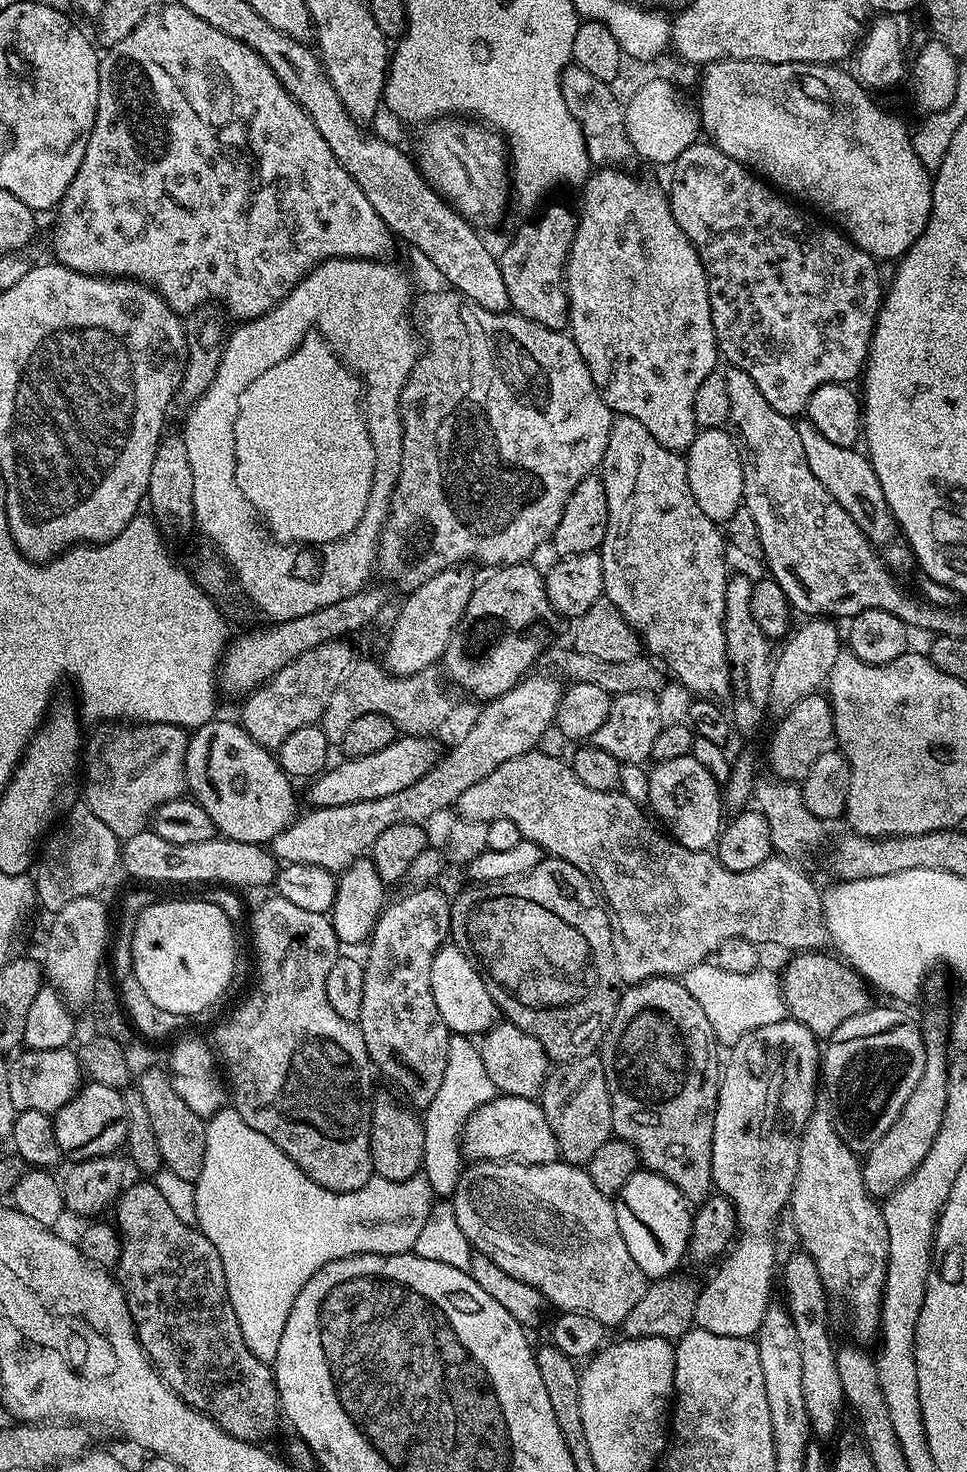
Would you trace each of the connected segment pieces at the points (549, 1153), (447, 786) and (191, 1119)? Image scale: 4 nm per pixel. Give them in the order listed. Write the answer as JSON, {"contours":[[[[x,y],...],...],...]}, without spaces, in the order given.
{"contours":[[[[497,1094],[470,1114],[462,1133],[462,1152],[472,1162],[495,1160],[522,1164],[554,1164],[560,1154],[550,1122],[546,1122],[546,1114],[539,1103],[530,1096],[503,1094]]],[[[536,675],[525,676],[520,683],[515,684],[510,690],[506,690],[506,694],[495,696],[494,699],[487,701],[481,707],[484,709],[477,714],[476,721],[465,730],[464,737],[457,742],[456,748],[450,749],[445,756],[443,753],[442,759],[425,776],[418,778],[418,782],[414,782],[414,786],[406,786],[406,790],[398,790],[398,794],[386,794],[386,798],[347,803],[346,806],[312,808],[306,814],[301,813],[282,834],[276,835],[270,842],[270,850],[274,857],[286,864],[306,863],[338,874],[357,858],[363,857],[371,849],[378,834],[382,834],[382,830],[399,824],[423,825],[424,820],[430,819],[435,812],[440,812],[446,807],[449,809],[460,797],[462,790],[466,790],[474,782],[486,778],[486,774],[490,774],[490,770],[496,770],[498,766],[502,766],[502,762],[510,762],[510,758],[518,758],[518,754],[533,751],[544,731],[554,724],[562,691],[561,681],[555,675]]],[[[163,1067],[160,1068],[148,1068],[141,1074],[138,1087],[142,1102],[146,1105],[146,1114],[150,1114],[150,1127],[154,1129],[164,1168],[194,1182],[202,1174],[206,1158],[206,1120],[182,1102],[172,1085],[172,1076]]]]}

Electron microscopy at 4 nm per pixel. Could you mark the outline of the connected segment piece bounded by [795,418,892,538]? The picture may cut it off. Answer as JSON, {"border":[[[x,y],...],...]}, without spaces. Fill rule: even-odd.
{"border":[[[806,418],[795,421],[798,430],[798,439],[802,441],[802,451],[806,453],[806,462],[810,466],[810,474],[826,486],[826,490],[858,522],[858,530],[865,532],[869,538],[875,537],[876,524],[872,520],[892,520],[892,511],[886,502],[886,494],[882,494],[882,486],[878,482],[878,474],[874,474],[874,466],[869,462],[863,451],[856,452],[855,447],[834,446],[818,428]]]}

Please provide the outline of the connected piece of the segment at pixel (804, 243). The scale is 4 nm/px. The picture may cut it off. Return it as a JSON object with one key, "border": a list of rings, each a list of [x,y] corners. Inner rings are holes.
{"border":[[[697,142],[682,150],[682,154],[678,154],[678,158],[670,166],[670,172],[672,172],[672,181],[666,184],[668,205],[674,214],[674,220],[678,222],[686,238],[690,238],[690,242],[698,250],[700,261],[704,263],[710,294],[710,314],[714,322],[719,355],[723,359],[725,356],[731,367],[750,374],[754,386],[762,390],[762,398],[766,398],[766,402],[770,402],[770,406],[774,406],[778,414],[793,418],[799,417],[807,409],[814,390],[818,390],[824,384],[848,384],[855,376],[857,379],[864,371],[864,361],[868,358],[868,347],[872,341],[872,327],[876,325],[876,316],[880,313],[882,284],[880,288],[880,272],[876,269],[878,267],[876,257],[859,248],[857,244],[853,244],[831,223],[823,219],[815,220],[810,213],[803,212],[800,209],[803,207],[799,203],[781,194],[773,185],[757,176],[752,169],[745,168],[734,158],[722,154],[722,150],[718,150],[711,142]]]}

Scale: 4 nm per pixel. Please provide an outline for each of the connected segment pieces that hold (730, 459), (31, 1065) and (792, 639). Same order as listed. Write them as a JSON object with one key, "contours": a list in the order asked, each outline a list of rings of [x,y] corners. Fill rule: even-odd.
{"contours":[[[[707,428],[697,431],[694,442],[684,454],[687,481],[695,502],[712,521],[724,524],[743,505],[744,464],[739,445],[729,431]]],[[[71,1047],[54,1050],[34,1048],[21,1051],[20,1054],[16,1061],[12,1060],[8,1065],[11,1101],[14,1102],[17,1112],[25,1112],[29,1108],[55,1114],[80,1091],[82,1087],[80,1057]]],[[[808,618],[805,624],[795,629],[783,641],[784,649],[777,651],[772,665],[770,690],[768,691],[768,712],[779,718],[802,698],[819,693],[825,687],[830,670],[842,651],[842,632],[835,628],[833,621],[828,618]],[[841,642],[841,645],[840,645]]]]}

